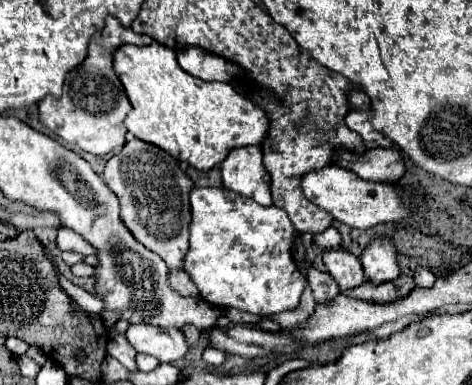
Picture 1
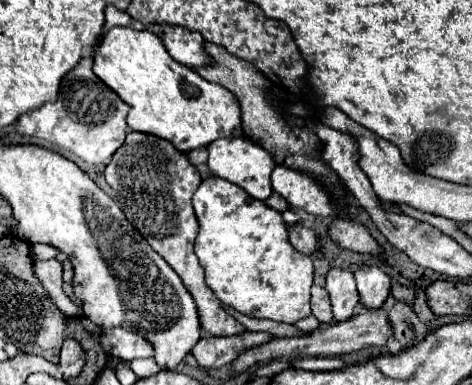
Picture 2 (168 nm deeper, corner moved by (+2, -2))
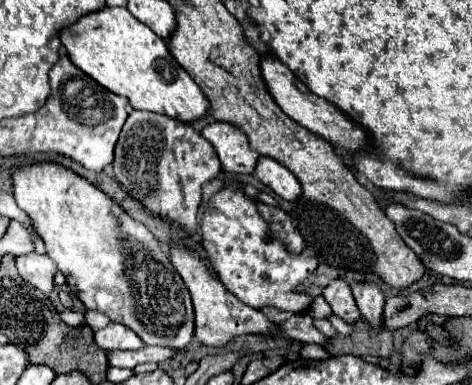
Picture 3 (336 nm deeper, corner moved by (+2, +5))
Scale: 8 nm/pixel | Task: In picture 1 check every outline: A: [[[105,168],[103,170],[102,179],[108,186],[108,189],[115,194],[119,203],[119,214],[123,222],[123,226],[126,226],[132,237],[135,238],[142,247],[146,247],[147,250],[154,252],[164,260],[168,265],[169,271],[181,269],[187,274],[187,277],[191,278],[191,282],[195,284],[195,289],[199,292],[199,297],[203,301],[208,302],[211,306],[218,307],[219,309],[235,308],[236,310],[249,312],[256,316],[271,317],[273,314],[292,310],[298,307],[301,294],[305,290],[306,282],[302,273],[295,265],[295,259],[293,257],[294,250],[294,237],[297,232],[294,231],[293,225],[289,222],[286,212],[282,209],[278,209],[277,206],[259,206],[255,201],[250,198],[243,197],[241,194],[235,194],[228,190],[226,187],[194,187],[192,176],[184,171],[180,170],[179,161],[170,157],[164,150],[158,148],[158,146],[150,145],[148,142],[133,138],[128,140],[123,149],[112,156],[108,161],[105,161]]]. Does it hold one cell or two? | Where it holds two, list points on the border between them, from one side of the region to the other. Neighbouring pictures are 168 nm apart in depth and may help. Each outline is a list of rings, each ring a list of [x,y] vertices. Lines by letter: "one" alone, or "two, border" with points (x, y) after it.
A: two, border (193, 186), (188, 193), (190, 212), (188, 246), (186, 253), (181, 259), (181, 268)

